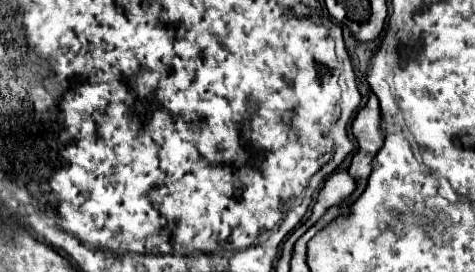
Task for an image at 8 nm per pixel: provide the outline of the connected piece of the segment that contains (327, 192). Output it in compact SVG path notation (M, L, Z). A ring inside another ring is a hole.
M343 171L343 173L333 173L333 175L325 181L325 185L323 185L319 197L317 197L317 203L313 205L311 217L309 217L301 227L313 227L313 225L319 221L319 217L323 217L323 215L327 213L329 207L343 203L353 191L355 191L355 181L349 177L347 171Z

